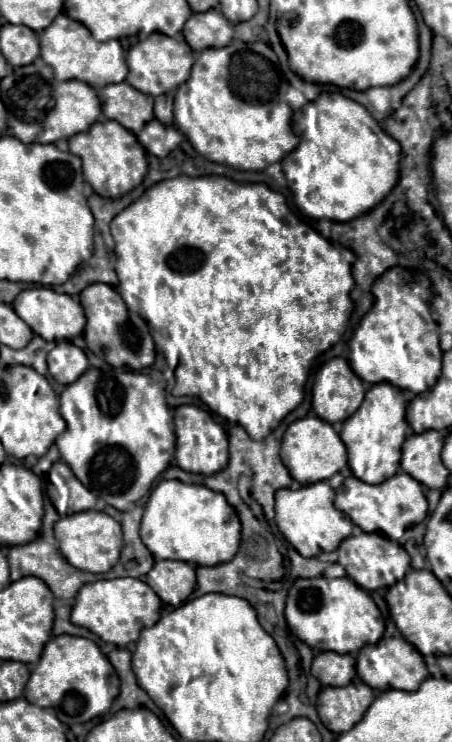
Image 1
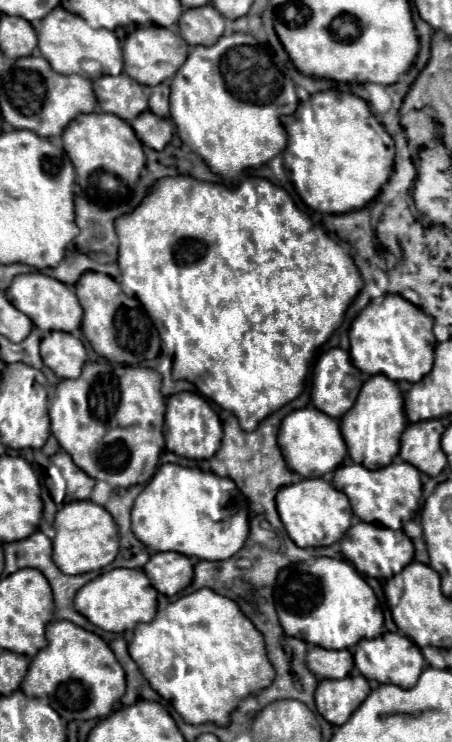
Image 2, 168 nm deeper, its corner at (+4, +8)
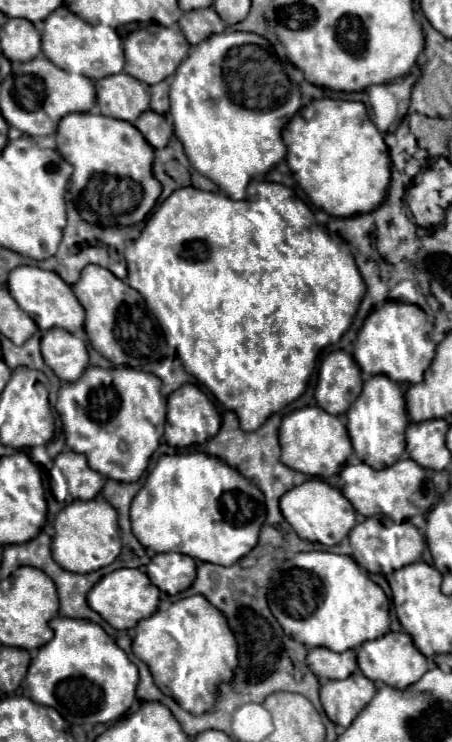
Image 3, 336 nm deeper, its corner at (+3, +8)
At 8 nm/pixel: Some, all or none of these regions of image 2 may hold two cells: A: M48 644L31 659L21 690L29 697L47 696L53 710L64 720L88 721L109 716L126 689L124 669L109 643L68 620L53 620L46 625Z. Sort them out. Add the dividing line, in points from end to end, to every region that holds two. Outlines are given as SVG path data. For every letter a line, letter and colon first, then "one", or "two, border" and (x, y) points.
A: one

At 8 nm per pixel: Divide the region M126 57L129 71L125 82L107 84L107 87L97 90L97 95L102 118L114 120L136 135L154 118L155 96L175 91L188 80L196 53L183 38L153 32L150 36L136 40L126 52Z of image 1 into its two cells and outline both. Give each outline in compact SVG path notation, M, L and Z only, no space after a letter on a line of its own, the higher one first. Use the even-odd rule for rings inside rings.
M153 32L150 36L136 40L126 52L126 57L129 70L126 83L143 94L155 97L165 92L175 91L188 80L196 53L183 38Z
M125 82L107 84L97 90L102 118L114 120L133 135L154 118L155 97L143 94Z

